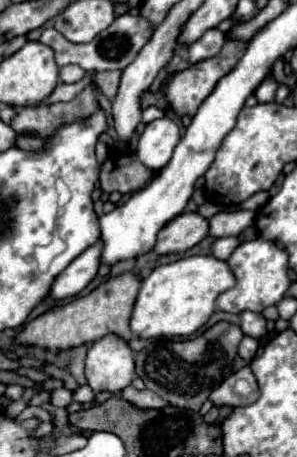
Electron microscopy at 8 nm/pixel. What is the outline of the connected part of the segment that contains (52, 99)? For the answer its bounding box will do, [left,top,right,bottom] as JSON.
[41,71,94,105]

